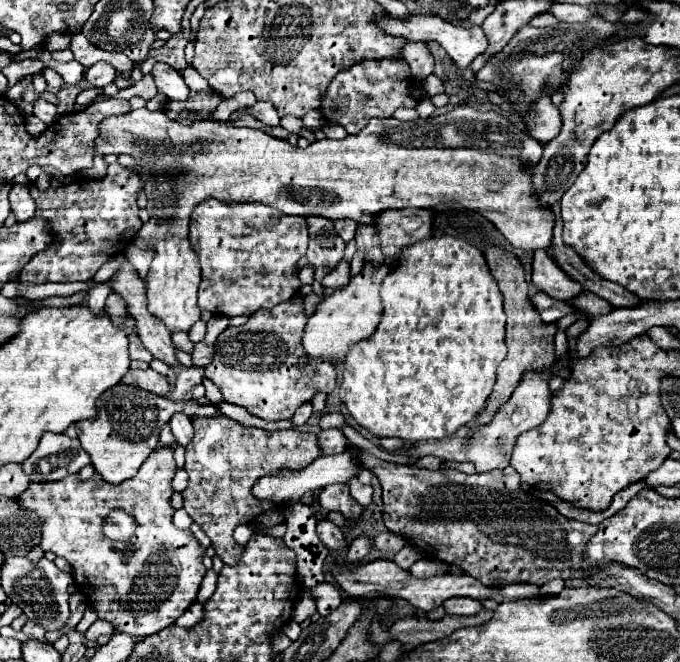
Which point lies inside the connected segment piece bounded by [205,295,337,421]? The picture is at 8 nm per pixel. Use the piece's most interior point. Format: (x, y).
(256, 366)

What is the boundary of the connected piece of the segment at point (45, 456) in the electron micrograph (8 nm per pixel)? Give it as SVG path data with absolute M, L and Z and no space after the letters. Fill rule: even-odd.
M45 433L39 447L21 467L33 481L59 481L67 475L79 473L79 469L89 463L91 459L83 451L79 439Z

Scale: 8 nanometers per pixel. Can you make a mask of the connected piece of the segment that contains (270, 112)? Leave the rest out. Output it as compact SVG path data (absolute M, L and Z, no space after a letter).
M259 101L255 107L245 109L245 111L235 111L235 113L233 113L233 121L235 121L239 115L243 115L243 113L255 115L261 123L265 123L265 125L269 125L269 127L277 127L277 125L279 125L279 115L277 115L275 107L273 107L271 103L267 103L267 101Z

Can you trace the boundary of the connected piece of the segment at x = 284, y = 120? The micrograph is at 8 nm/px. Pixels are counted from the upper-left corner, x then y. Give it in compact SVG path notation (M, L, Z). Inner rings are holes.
M286 115L285 117L282 117L280 120L280 125L283 128L287 129L288 132L297 135L300 134L301 128L305 127L301 119L294 117L292 115Z

